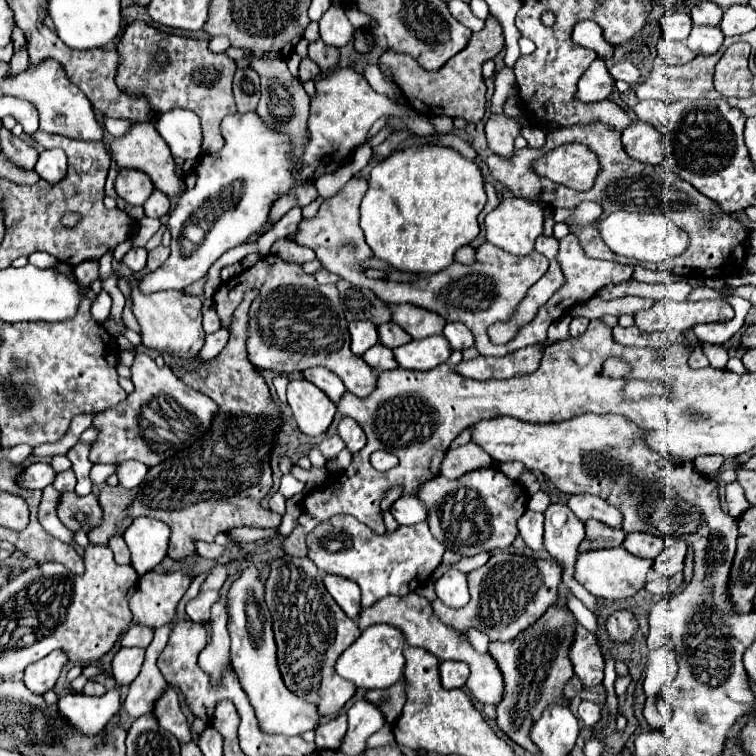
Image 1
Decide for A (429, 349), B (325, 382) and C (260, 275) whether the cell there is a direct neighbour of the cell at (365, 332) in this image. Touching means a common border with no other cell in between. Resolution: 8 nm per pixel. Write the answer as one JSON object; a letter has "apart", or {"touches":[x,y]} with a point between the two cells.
{"A":"apart","B":"apart","C":{"touches":[350,341]}}

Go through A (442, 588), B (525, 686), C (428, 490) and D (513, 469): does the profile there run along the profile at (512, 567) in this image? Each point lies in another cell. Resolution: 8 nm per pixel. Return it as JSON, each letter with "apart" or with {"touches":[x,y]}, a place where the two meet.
{"A":{"touches":[460,606]},"B":{"touches":[525,629]},"C":{"touches":[499,549]},"D":"apart"}

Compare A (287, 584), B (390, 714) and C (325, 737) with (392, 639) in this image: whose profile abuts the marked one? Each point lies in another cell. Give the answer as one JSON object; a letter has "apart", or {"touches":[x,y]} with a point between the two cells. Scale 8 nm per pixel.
{"A":{"touches":[339,657]},"B":{"touches":[385,687]},"C":"apart"}

